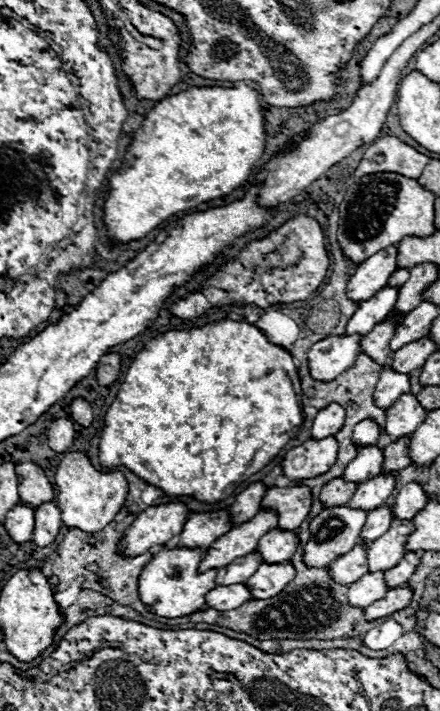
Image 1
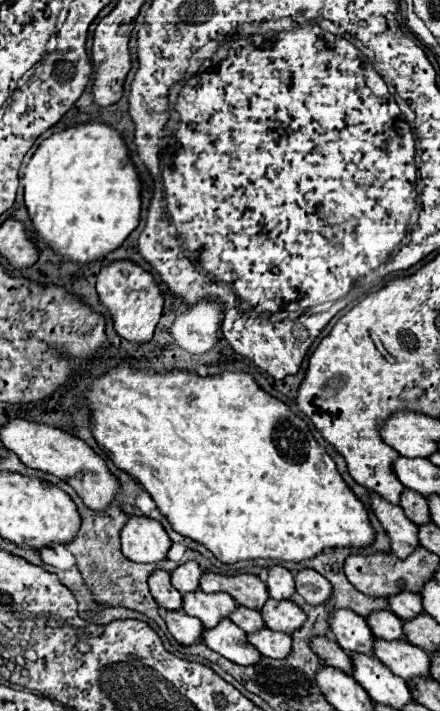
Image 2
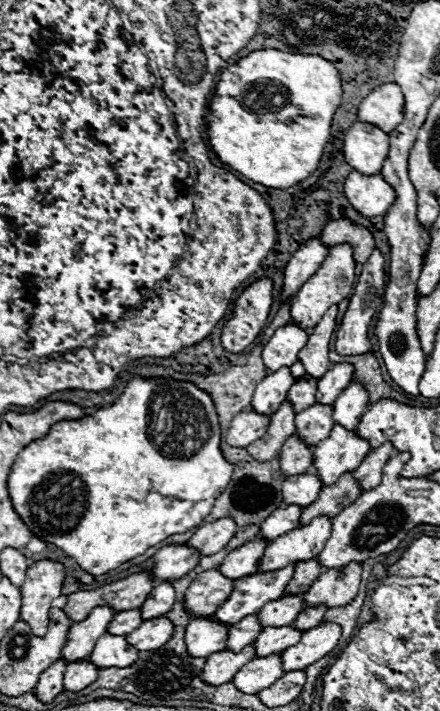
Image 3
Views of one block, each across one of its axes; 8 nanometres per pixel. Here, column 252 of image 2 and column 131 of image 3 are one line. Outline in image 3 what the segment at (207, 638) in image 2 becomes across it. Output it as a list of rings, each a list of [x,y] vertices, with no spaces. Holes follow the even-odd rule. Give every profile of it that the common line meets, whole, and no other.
[[[102,636],[88,660],[98,668],[126,668],[138,660],[138,650],[126,642],[126,636]]]

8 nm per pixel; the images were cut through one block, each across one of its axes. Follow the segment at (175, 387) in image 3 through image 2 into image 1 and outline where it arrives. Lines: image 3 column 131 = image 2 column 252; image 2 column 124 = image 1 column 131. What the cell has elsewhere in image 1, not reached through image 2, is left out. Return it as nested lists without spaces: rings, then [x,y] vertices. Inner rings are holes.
[[[222,320],[194,330],[166,332],[144,346],[108,408],[98,444],[100,464],[106,468],[126,466],[166,496],[194,496],[204,504],[226,500],[238,484],[270,464],[298,434],[304,420],[298,404],[300,394],[300,378],[292,356],[268,342],[248,322]]]

